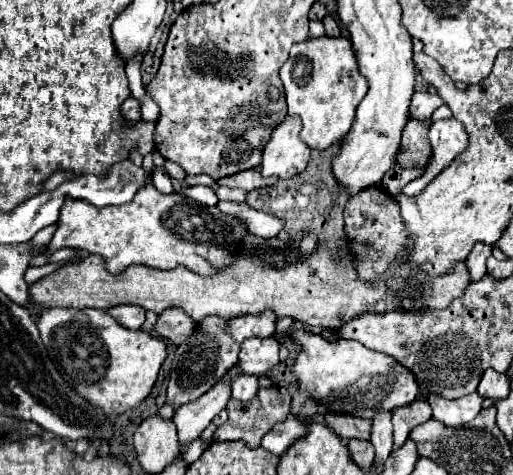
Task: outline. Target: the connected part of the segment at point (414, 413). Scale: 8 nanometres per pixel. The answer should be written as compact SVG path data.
M411 402L407 406L393 410L393 420L391 420L393 422L393 452L397 448L401 448L401 444L409 436L411 428L415 428L417 424L423 424L431 418L433 418L433 412L427 402Z

